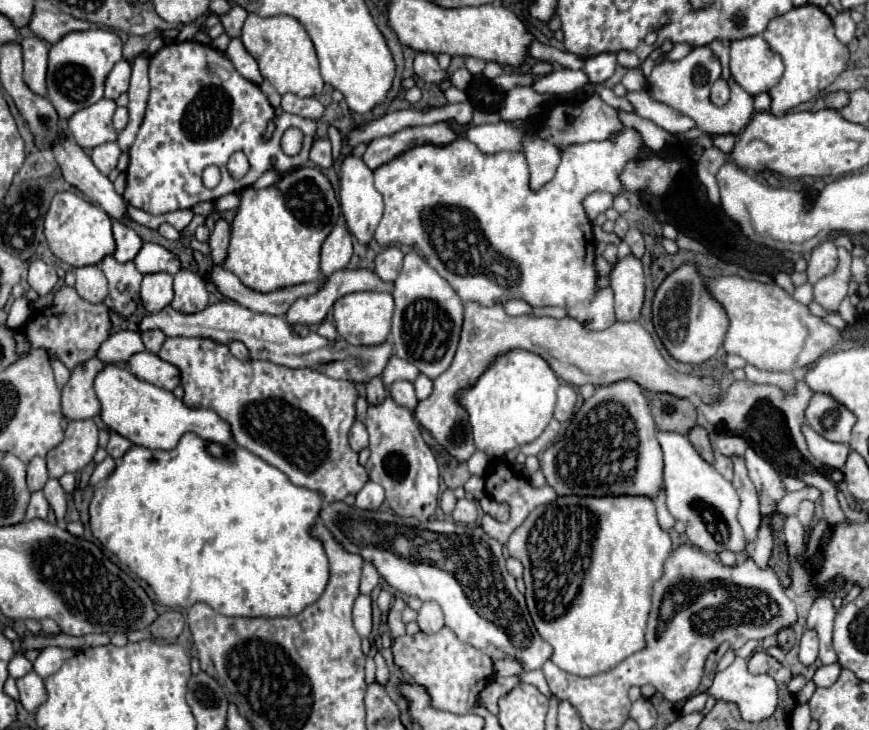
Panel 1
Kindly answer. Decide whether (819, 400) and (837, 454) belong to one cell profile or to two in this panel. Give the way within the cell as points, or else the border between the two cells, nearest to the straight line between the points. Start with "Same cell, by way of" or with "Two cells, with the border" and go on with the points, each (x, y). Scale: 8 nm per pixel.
Two cells, with the border (804, 422), (811, 426), (817, 434), (823, 436), (823, 438), (849, 446)

